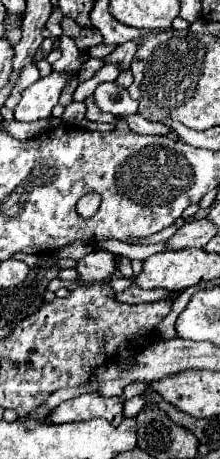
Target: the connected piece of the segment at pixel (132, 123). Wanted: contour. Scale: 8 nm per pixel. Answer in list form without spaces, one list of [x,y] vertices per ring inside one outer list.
[[[140,114],[128,116],[126,122],[128,122],[128,126],[130,126],[136,134],[158,134],[158,136],[168,136],[168,134],[174,132],[170,126],[164,126],[164,124],[160,124],[160,122],[148,122],[148,120],[142,118]]]

